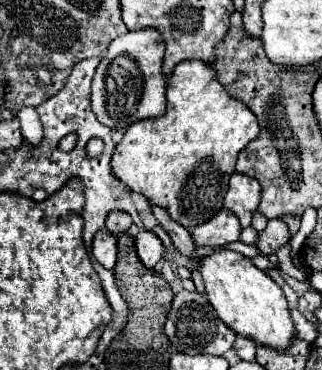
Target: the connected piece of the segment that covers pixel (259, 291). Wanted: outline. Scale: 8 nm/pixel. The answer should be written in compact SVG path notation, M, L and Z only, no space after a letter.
M221 248L215 254L203 258L201 276L205 280L207 300L215 308L217 316L235 334L251 338L253 342L279 352L287 350L293 344L295 326L283 290L263 270L255 268L249 258L233 250Z

